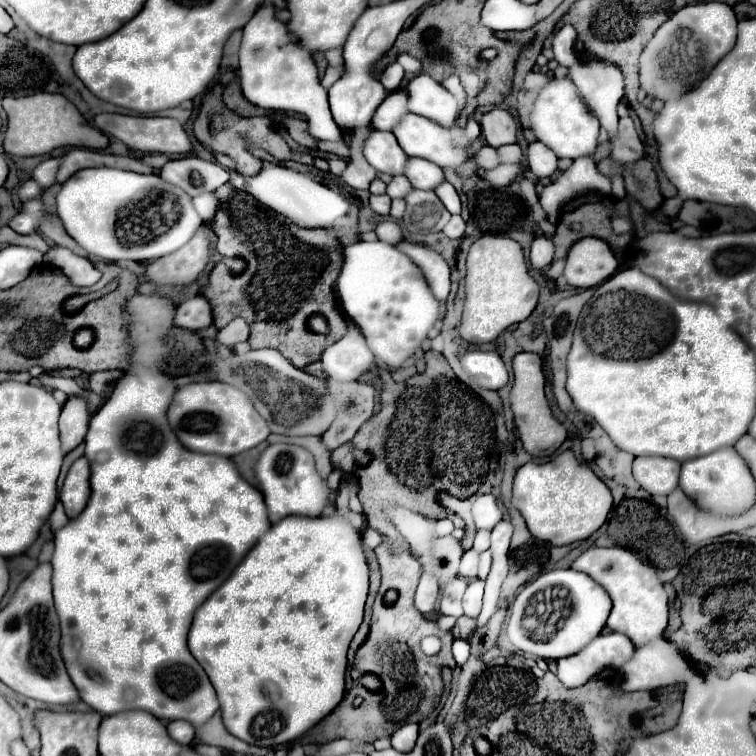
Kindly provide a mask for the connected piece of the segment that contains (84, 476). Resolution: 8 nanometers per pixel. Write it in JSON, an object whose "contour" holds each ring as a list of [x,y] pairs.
{"contour":[[[80,457],[74,461],[74,465],[70,467],[64,485],[62,485],[62,493],[60,493],[60,501],[64,503],[66,515],[70,519],[78,517],[82,513],[82,507],[86,507],[88,497],[90,497],[90,465],[86,457]]]}

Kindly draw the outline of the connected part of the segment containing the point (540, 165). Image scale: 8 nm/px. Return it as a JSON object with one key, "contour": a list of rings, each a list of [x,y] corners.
{"contour":[[[536,141],[528,147],[528,165],[534,175],[548,177],[558,169],[558,157],[554,155],[554,151],[550,151],[550,147]]]}

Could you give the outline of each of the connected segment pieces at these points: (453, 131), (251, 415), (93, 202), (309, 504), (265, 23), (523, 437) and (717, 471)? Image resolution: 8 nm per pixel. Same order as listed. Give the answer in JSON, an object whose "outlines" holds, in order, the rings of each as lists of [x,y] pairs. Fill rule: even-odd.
{"outlines":[[[[408,113],[394,129],[392,133],[396,135],[400,147],[410,155],[410,157],[420,157],[436,163],[442,169],[460,169],[460,167],[470,167],[474,165],[474,155],[480,151],[486,141],[482,137],[474,139],[472,143],[464,137],[464,129],[454,125],[454,127],[442,127],[440,123],[434,123],[432,119],[426,119],[422,115]]],[[[226,383],[184,385],[182,389],[174,393],[174,399],[168,407],[166,417],[178,441],[186,449],[200,451],[200,453],[216,453],[224,457],[234,457],[266,441],[266,437],[270,435],[266,421],[256,413],[248,395]]],[[[96,167],[96,169],[82,169],[74,173],[58,191],[56,195],[56,213],[62,219],[66,233],[84,247],[90,255],[106,259],[106,261],[154,261],[162,255],[170,255],[180,249],[184,243],[190,241],[198,225],[202,223],[200,215],[192,207],[192,199],[178,187],[162,181],[158,175],[140,175],[122,169],[110,167]]],[[[286,443],[268,445],[268,449],[260,455],[254,471],[262,487],[262,493],[268,505],[268,517],[272,523],[278,523],[286,515],[318,517],[330,501],[330,487],[326,479],[318,475],[314,467],[314,455],[304,447],[286,445]]],[[[262,7],[258,13],[254,13],[254,17],[244,25],[244,39],[240,45],[240,83],[242,83],[242,93],[244,97],[262,107],[262,109],[280,109],[280,111],[296,111],[308,117],[310,123],[310,133],[316,139],[324,139],[324,141],[344,141],[344,135],[340,131],[340,127],[334,123],[332,115],[330,115],[330,105],[328,105],[328,91],[322,87],[320,79],[318,79],[318,71],[316,65],[312,61],[312,57],[300,47],[298,39],[294,35],[288,33],[286,25],[280,23],[274,17],[274,7]]],[[[518,353],[514,357],[514,387],[510,391],[510,403],[512,403],[512,413],[514,413],[514,423],[520,435],[520,441],[524,445],[524,449],[534,455],[534,457],[544,457],[544,455],[552,455],[564,441],[566,441],[566,429],[560,421],[554,419],[546,393],[544,393],[544,385],[546,385],[546,377],[542,371],[542,359],[536,353]]],[[[728,447],[728,449],[718,449],[710,455],[690,459],[682,463],[682,473],[680,473],[680,489],[696,501],[702,509],[712,511],[712,513],[722,513],[722,515],[732,515],[748,507],[748,501],[752,501],[754,495],[754,481],[748,473],[746,463],[740,459],[740,455]]]]}

